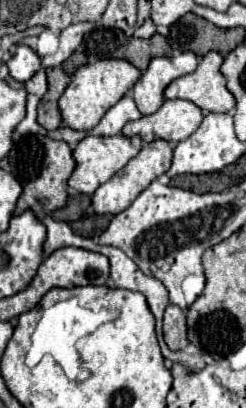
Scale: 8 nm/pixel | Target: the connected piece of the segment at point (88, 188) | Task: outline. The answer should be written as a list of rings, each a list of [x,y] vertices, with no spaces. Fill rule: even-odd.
[[[87,136],[83,138],[77,148],[73,150],[73,158],[77,162],[71,178],[69,178],[69,186],[81,194],[93,194],[103,182],[107,182],[115,172],[119,172],[139,150],[141,150],[141,138],[137,136]]]

